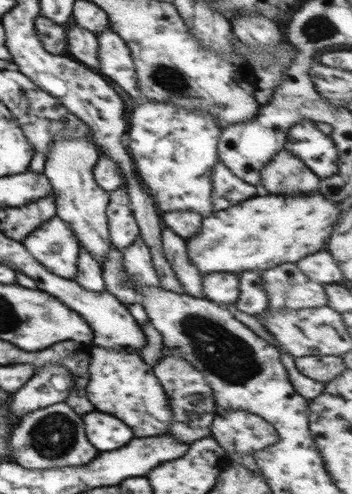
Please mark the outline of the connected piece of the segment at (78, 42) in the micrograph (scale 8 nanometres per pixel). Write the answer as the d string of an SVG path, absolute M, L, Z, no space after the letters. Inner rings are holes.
M79 25L67 28L68 52L77 61L89 68L98 67L98 39L90 30Z

